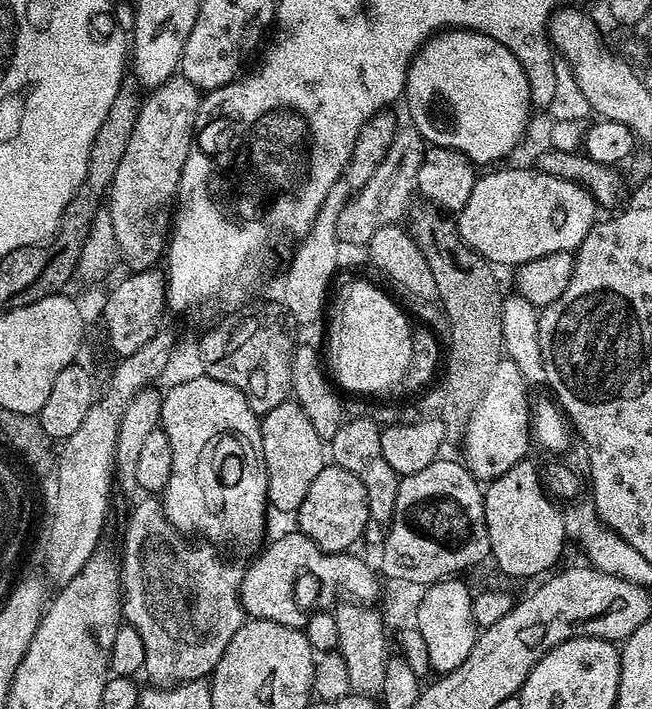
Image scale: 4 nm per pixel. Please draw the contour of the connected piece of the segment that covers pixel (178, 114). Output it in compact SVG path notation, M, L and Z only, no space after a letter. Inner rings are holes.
M177 74L153 89L136 114L126 154L106 193L106 211L114 226L116 250L132 272L157 267L165 255L182 166L186 166L196 134L196 112L201 99L200 89Z

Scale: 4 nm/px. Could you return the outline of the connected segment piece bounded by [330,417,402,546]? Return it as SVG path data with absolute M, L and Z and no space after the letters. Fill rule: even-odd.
M351 417L334 434L330 442L330 460L342 470L350 470L362 486L366 486L366 502L368 503L368 521L364 527L363 539L376 546L383 545L388 537L388 528L394 518L394 502L398 498L398 486L401 476L392 469L390 462L382 455L381 425L366 418Z

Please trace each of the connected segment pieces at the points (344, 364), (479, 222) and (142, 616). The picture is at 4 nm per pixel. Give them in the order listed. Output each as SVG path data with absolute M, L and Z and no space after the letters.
M352 280L338 288L326 312L326 368L331 379L348 394L384 392L395 384L397 387L403 381L412 357L413 325L408 324L407 314L368 280Z
M504 168L488 170L477 179L474 190L470 190L470 199L464 209L455 217L456 229L460 231L462 242L470 246L482 258L486 258L493 266L528 264L532 259L558 251L575 253L580 244L590 234L593 224L597 223L598 205L590 192L574 181L564 181L560 177L551 177L531 168Z
M144 498L128 516L124 553L118 556L122 616L129 626L138 630L138 638L144 643L143 675L148 675L149 685L158 688L173 688L176 684L211 677L218 658L222 658L226 646L230 646L230 638L238 634L246 619L240 607L240 583L245 569L223 560L211 543L191 544L188 540L191 539L166 519L159 499Z

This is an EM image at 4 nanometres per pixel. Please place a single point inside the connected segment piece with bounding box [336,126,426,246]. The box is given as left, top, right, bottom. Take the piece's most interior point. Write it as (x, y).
(383, 200)

